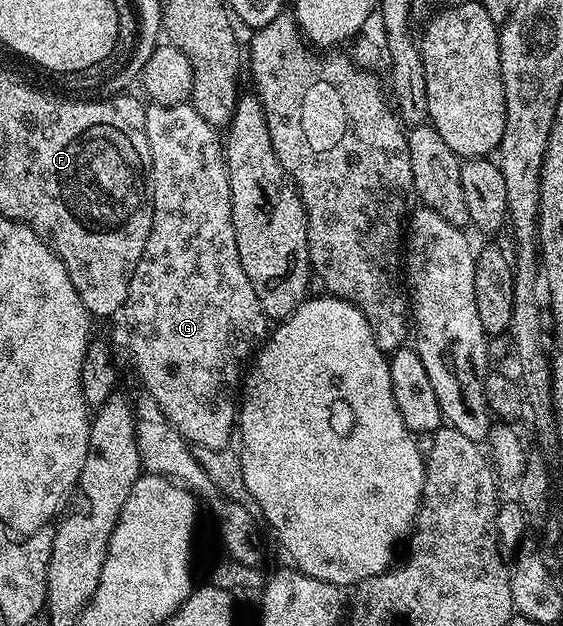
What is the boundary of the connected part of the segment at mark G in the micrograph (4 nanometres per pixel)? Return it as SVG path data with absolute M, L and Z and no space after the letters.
M190 102L177 106L148 103L146 110L153 226L141 262L133 270L121 316L127 319L131 356L147 387L146 395L161 406L165 418L169 418L188 444L222 452L237 432L237 389L244 379L245 365L267 339L269 321L261 310L261 302L257 302L253 282L249 282L241 266L233 230L225 144L220 133L197 114Z

